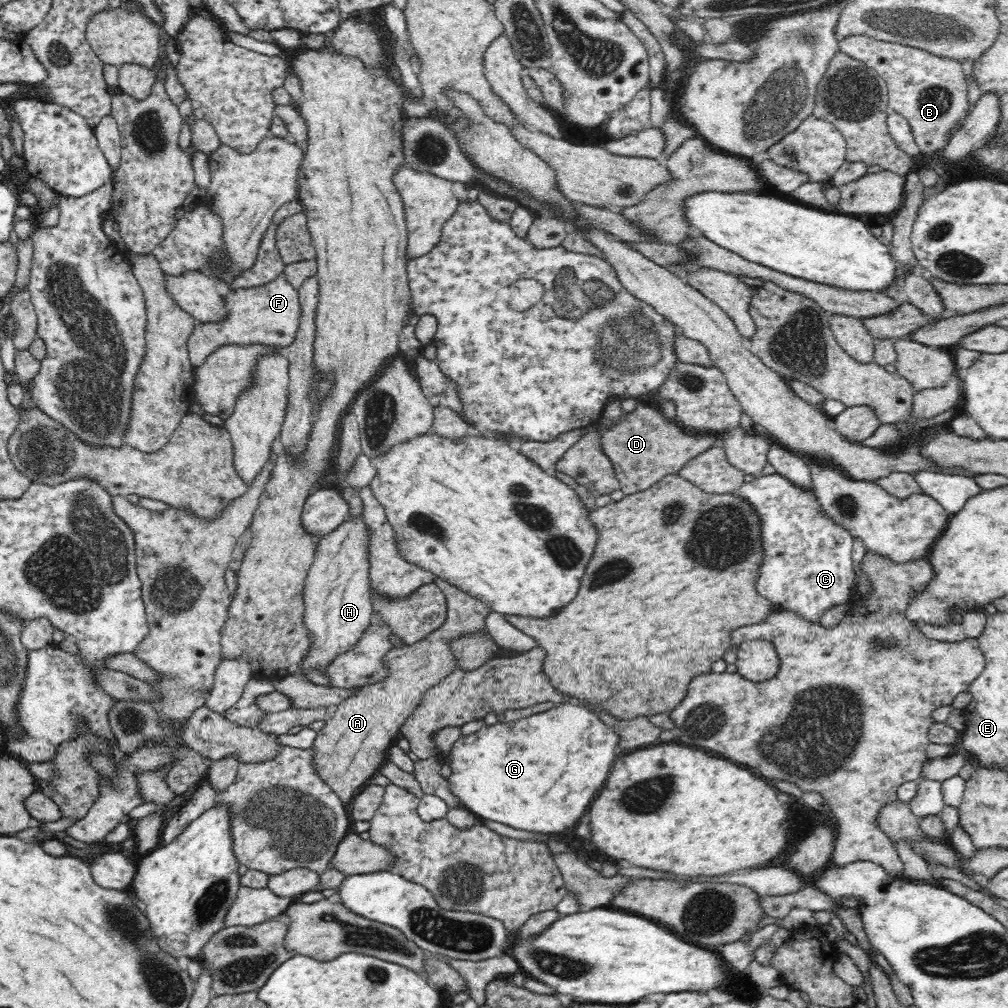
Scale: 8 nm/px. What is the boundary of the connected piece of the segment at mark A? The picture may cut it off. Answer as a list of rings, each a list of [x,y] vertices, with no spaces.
[[[436,577],[433,582],[444,591],[448,601],[446,624],[420,642],[404,648],[391,648],[386,652],[383,656],[386,676],[375,683],[349,689],[351,693],[348,698],[338,704],[334,716],[325,721],[309,747],[315,773],[336,793],[341,804],[348,804],[350,798],[366,784],[366,780],[377,775],[380,766],[389,760],[388,749],[401,737],[402,724],[419,707],[424,693],[446,678],[457,666],[457,658],[449,647],[449,640],[485,627],[485,616],[490,610],[484,601],[440,577]]]

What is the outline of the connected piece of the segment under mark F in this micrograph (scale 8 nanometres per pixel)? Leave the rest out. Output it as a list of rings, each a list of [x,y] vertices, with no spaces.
[[[286,273],[259,287],[231,289],[223,296],[223,303],[226,307],[223,319],[196,322],[192,327],[186,347],[194,368],[200,366],[212,351],[225,344],[238,346],[263,344],[281,349],[294,340],[294,335],[299,330],[301,315],[299,293],[288,281]]]

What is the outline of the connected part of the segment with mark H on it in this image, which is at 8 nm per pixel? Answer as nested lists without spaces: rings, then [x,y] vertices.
[[[359,515],[356,520],[340,524],[336,530],[319,539],[316,545],[315,560],[303,586],[303,623],[312,642],[299,668],[299,674],[312,684],[332,687],[332,677],[326,668],[332,660],[356,648],[362,634],[376,617],[371,597],[367,544],[367,528]]]

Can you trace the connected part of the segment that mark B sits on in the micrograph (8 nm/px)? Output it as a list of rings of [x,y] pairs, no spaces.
[[[848,36],[838,42],[840,51],[852,58],[861,60],[873,68],[887,85],[889,109],[901,114],[911,126],[911,133],[918,145],[920,154],[944,148],[946,133],[962,119],[968,110],[968,82],[962,73],[962,63],[952,57],[934,55],[923,48],[910,45],[874,40],[869,36]]]

